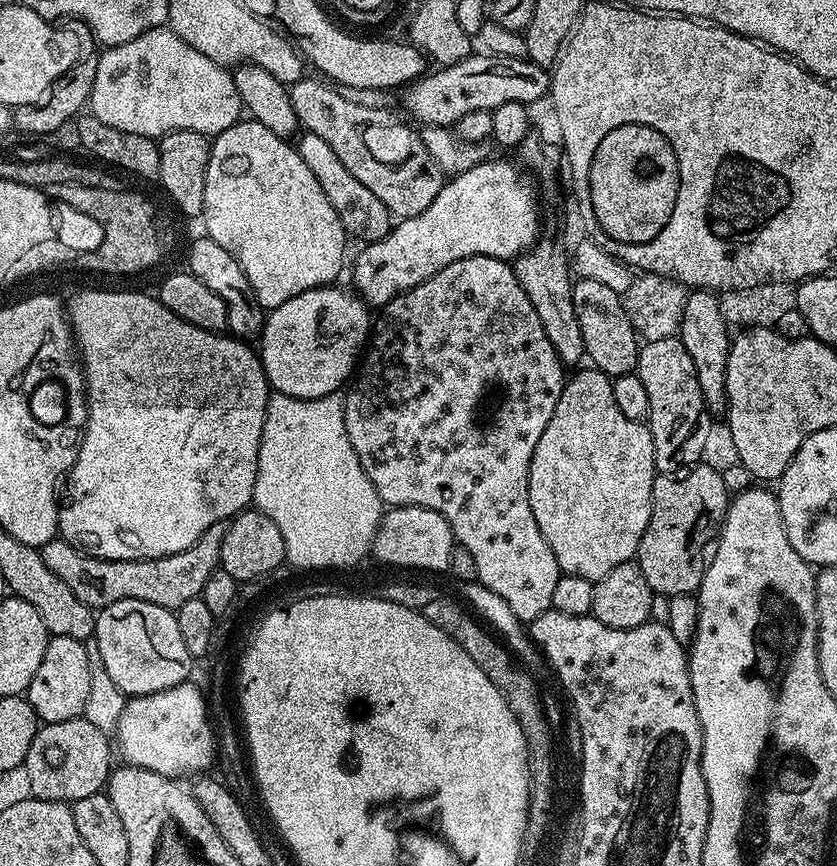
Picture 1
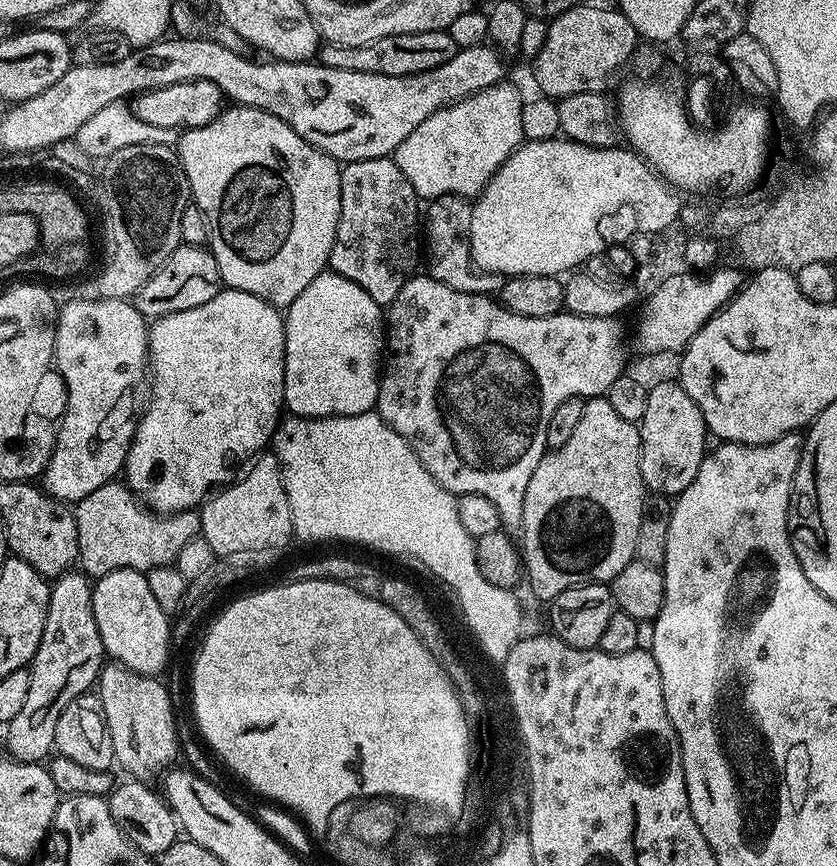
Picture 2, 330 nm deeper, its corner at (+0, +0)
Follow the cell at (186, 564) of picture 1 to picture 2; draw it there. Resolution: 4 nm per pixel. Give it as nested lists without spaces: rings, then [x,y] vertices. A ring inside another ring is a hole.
[[[124,482],[98,486],[94,494],[75,501],[74,511],[78,526],[78,568],[89,578],[123,568],[146,574],[158,566],[175,565],[186,542],[200,535],[199,511],[161,514],[150,510]]]

